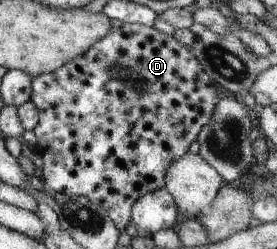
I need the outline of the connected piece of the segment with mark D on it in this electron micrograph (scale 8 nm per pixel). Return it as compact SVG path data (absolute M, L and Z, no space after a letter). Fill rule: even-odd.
M130 23L124 24L121 28L113 28L83 55L78 55L51 73L42 73L34 77L31 83L33 88L31 101L39 112L38 124L33 128L37 138L34 149L40 156L43 156L42 182L45 190L89 198L108 213L119 230L124 229L131 221L131 208L134 202L146 193L165 188L165 174L168 167L188 152L190 144L197 140L200 129L212 118L216 103L219 101L214 87L215 82L207 72L204 72L202 65L190 50L177 42L173 36L168 37L162 34L154 26Z

